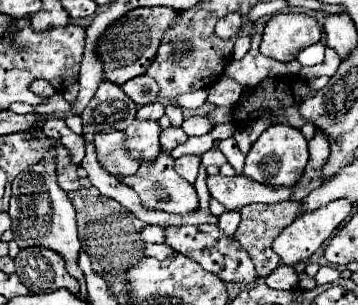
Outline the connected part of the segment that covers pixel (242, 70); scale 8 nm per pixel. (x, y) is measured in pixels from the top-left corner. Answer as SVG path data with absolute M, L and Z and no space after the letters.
M259 35L251 37L251 49L245 53L243 59L239 61L231 61L225 67L225 75L233 77L243 89L251 89L257 87L265 77L287 77L287 75L297 75L297 71L301 69L301 65L297 61L289 61L289 63L279 63L273 59L267 59L265 55L261 55L259 51Z

